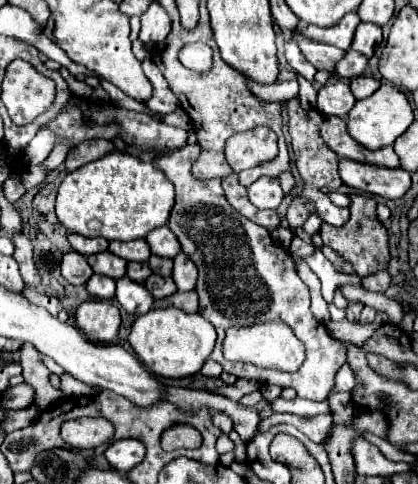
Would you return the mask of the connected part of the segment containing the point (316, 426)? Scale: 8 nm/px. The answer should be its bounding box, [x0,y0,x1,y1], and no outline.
[257,414,333,442]

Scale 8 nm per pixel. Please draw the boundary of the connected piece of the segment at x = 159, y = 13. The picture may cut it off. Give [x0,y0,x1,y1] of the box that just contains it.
[139,2,171,44]

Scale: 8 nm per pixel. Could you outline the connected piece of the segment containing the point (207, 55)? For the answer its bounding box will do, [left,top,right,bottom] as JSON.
[179,42,213,72]

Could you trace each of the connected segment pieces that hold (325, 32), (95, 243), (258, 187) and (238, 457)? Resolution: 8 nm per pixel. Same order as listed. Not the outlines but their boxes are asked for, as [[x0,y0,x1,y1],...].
[[297,12,359,50],[69,234,109,256],[249,178,283,208],[229,429,247,463]]

